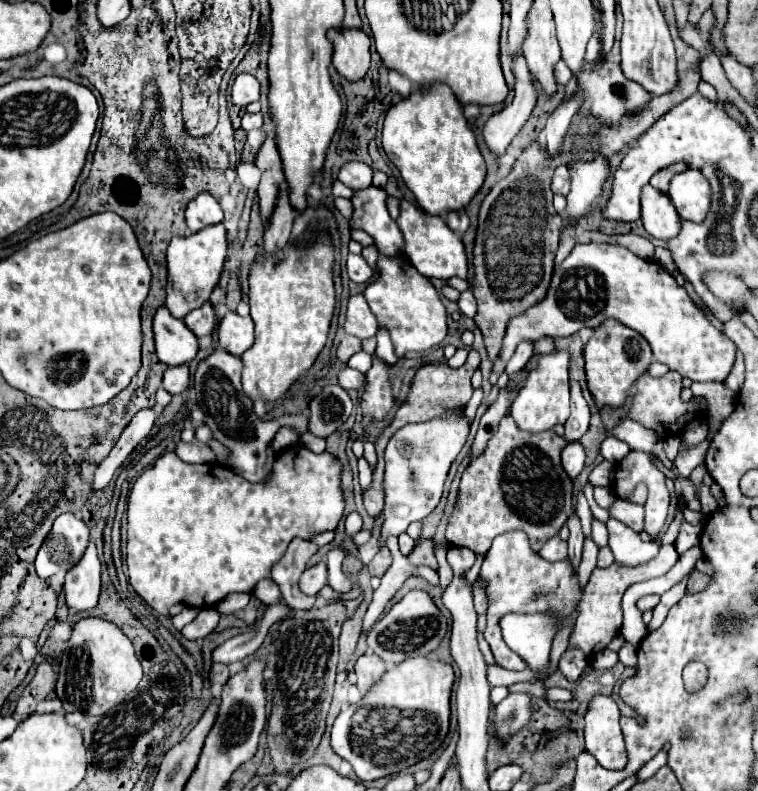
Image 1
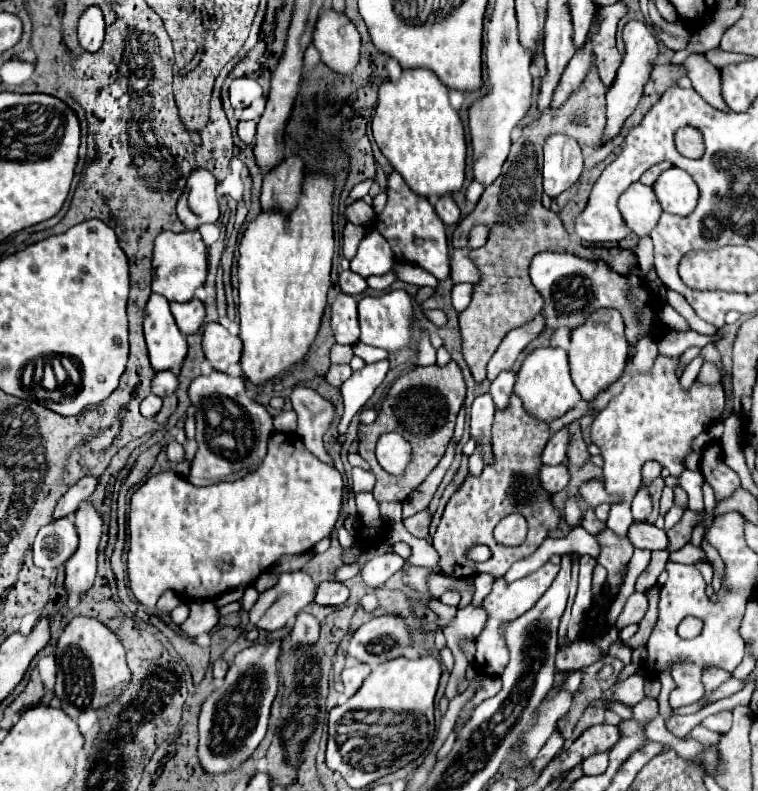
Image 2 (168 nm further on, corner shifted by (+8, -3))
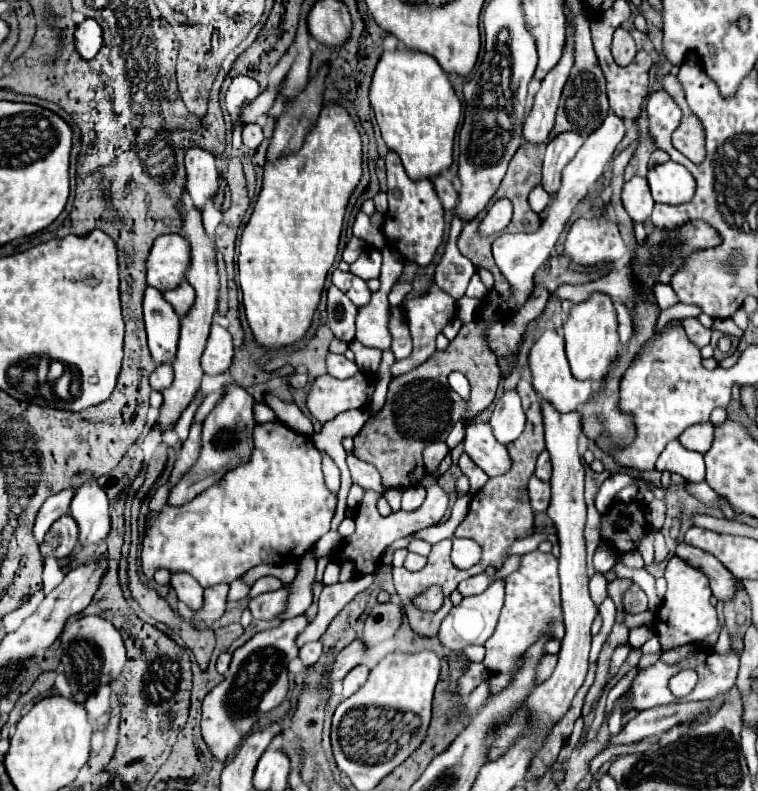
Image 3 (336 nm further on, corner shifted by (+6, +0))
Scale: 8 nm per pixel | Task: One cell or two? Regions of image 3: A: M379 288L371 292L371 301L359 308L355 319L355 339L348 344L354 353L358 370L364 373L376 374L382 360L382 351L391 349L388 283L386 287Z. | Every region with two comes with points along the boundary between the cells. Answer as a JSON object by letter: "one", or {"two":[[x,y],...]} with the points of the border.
{"A":{"two":[[355,339],[365,346],[382,350]]}}

